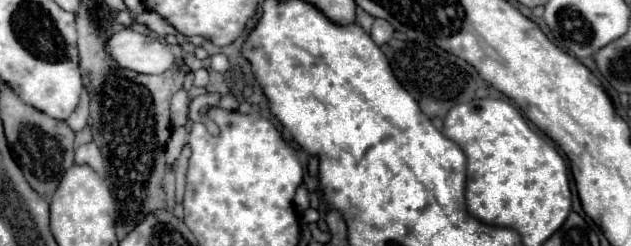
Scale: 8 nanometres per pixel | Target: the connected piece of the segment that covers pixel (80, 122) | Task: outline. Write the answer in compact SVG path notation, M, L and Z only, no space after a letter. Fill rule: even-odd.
M83 89L81 101L79 101L77 109L71 113L71 117L67 119L67 125L73 131L81 131L87 125L87 117L89 117L89 95L87 95L87 89Z

